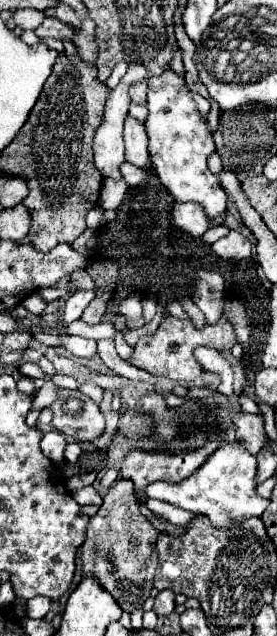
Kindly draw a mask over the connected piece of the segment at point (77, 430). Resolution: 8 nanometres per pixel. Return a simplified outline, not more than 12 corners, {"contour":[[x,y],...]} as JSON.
{"contour":[[59,389],[51,409],[57,431],[93,441],[103,413],[81,391]]}

